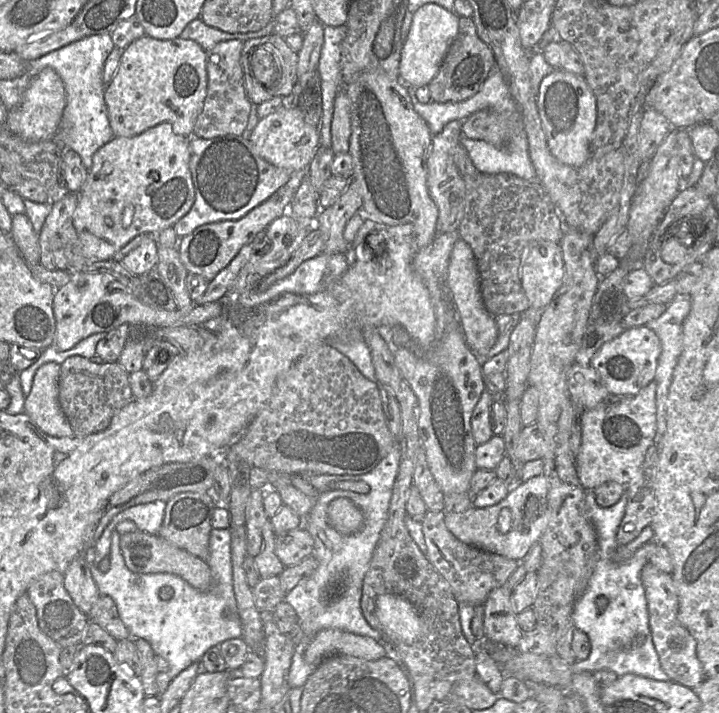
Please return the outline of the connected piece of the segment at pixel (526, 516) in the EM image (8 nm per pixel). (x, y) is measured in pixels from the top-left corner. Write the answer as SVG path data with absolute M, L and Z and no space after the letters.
M543 474L533 477L525 482L518 482L516 485L510 487L508 495L496 505L485 508L476 508L471 505L462 513L445 513L445 523L447 528L460 541L517 561L522 561L531 546L535 542L540 541L543 532L547 527L549 518L548 481Z

